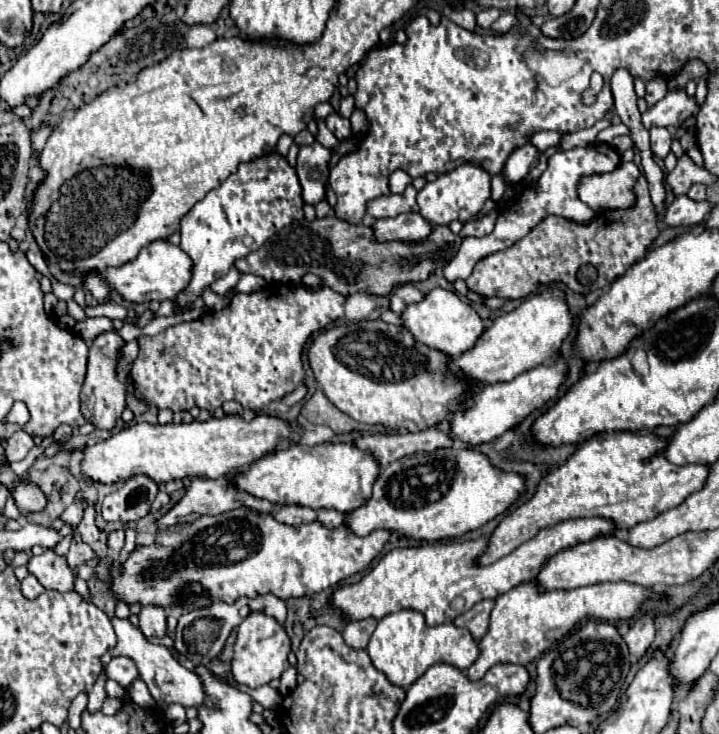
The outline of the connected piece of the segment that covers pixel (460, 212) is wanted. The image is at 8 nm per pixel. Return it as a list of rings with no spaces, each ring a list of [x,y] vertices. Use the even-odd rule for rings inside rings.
[[[463,164],[457,166],[455,170],[447,172],[447,174],[439,174],[435,182],[427,182],[419,192],[417,192],[417,204],[421,214],[437,224],[451,224],[453,220],[459,222],[467,222],[469,218],[473,218],[483,204],[487,202],[491,194],[491,176],[479,168],[479,166],[471,166],[471,164]]]

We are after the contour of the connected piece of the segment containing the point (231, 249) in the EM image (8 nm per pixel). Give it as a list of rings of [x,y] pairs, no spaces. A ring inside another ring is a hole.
[[[271,152],[253,162],[239,164],[237,174],[231,174],[181,218],[179,248],[193,260],[193,270],[191,282],[173,302],[185,312],[211,282],[219,280],[235,264],[235,260],[257,250],[275,232],[297,220],[303,220],[301,186],[295,170],[285,158]]]

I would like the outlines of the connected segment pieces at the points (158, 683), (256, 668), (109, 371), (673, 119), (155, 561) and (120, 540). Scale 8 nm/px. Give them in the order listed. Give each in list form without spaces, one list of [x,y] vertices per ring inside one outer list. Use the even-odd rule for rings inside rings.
[[[111,618],[111,624],[113,624],[113,628],[117,630],[117,644],[115,644],[115,648],[111,648],[107,654],[103,654],[103,664],[107,664],[109,660],[113,660],[113,658],[117,658],[117,656],[127,656],[127,658],[131,658],[135,664],[137,664],[137,672],[139,672],[139,678],[147,684],[147,688],[149,688],[149,692],[151,692],[151,696],[157,700],[157,702],[177,702],[177,704],[181,704],[181,706],[185,706],[185,708],[189,708],[189,706],[199,706],[201,702],[203,702],[203,698],[205,698],[205,694],[203,694],[203,688],[201,688],[201,680],[191,672],[191,670],[187,670],[187,668],[183,668],[175,658],[173,658],[173,654],[169,652],[169,648],[165,648],[165,646],[161,646],[161,644],[153,644],[153,642],[149,642],[145,636],[143,636],[143,632],[141,632],[141,628],[137,628],[137,626],[133,626],[127,618]]]
[[[251,612],[237,628],[237,642],[233,650],[233,668],[231,674],[235,682],[257,688],[263,684],[269,684],[271,680],[279,678],[287,668],[287,656],[291,652],[291,638],[285,632],[285,628],[275,622],[275,618],[263,614],[263,612]]]
[[[103,332],[99,334],[91,346],[89,346],[89,362],[87,362],[87,376],[85,384],[81,390],[81,414],[85,416],[87,422],[95,424],[97,430],[111,430],[115,426],[115,420],[123,414],[125,410],[125,394],[127,394],[127,384],[119,378],[117,364],[121,358],[121,348],[125,346],[125,340],[115,332]]]
[[[675,88],[667,92],[667,96],[657,102],[655,108],[647,110],[641,116],[641,124],[645,130],[651,126],[665,126],[665,128],[677,128],[681,126],[689,116],[697,116],[701,106],[697,104],[695,96],[689,96],[683,88]]]
[[[237,508],[219,516],[201,516],[195,522],[175,524],[175,526],[169,526],[167,530],[159,530],[151,546],[135,548],[123,566],[113,564],[119,570],[119,574],[111,578],[111,590],[117,598],[125,600],[127,604],[141,602],[143,606],[155,604],[163,608],[169,608],[179,600],[179,588],[187,580],[197,580],[205,586],[205,592],[201,598],[209,594],[209,598],[221,598],[227,604],[235,602],[241,596],[255,598],[267,592],[273,592],[275,596],[289,600],[289,598],[299,598],[305,594],[309,596],[309,594],[321,592],[365,570],[381,554],[389,536],[391,536],[389,530],[375,530],[369,536],[361,538],[361,536],[355,536],[345,524],[337,528],[325,528],[319,520],[311,524],[301,524],[301,526],[287,526],[287,524],[277,522],[271,514],[263,516],[255,510]]]
[[[117,530],[117,532],[111,532],[109,538],[107,538],[107,546],[111,552],[119,552],[125,544],[125,532],[123,530]]]

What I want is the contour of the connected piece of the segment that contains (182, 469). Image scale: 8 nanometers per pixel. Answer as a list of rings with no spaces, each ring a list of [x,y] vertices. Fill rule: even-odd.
[[[225,416],[225,418],[211,418],[207,422],[191,422],[191,424],[133,424],[129,428],[123,428],[121,432],[109,436],[105,442],[99,442],[95,446],[87,446],[83,450],[83,460],[81,460],[81,474],[91,478],[93,482],[101,484],[113,484],[113,482],[123,482],[131,476],[145,474],[153,478],[159,484],[165,484],[175,478],[185,478],[185,476],[201,476],[201,478],[219,478],[223,474],[229,474],[233,470],[243,470],[251,462],[263,458],[267,452],[273,450],[275,442],[279,438],[287,438],[291,442],[299,442],[299,434],[291,430],[291,426],[279,418],[273,416],[255,416],[251,422],[245,422],[243,416]]]

